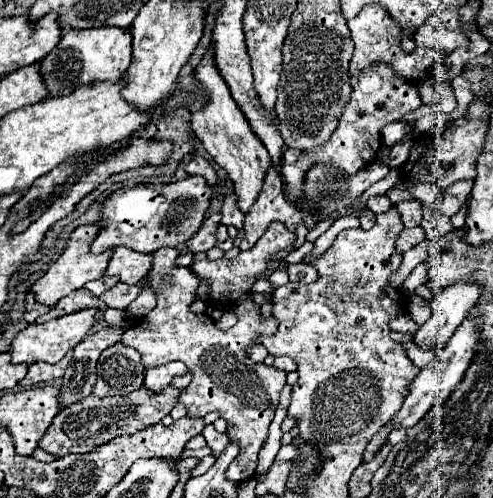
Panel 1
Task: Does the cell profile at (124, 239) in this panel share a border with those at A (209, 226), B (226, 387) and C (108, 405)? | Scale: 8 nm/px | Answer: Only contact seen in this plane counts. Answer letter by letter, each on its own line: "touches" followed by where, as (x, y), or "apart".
A: touches (196, 231)
B: touches (163, 248)
C: apart

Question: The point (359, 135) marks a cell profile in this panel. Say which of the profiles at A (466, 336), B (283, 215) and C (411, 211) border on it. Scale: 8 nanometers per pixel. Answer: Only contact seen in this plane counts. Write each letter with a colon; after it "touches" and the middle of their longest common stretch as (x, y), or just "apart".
A: apart
B: touches (285, 194)
C: apart

